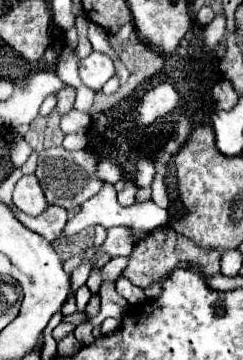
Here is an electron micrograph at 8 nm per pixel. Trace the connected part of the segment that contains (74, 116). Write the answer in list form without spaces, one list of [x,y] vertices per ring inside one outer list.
[[[72,109],[69,113],[63,115],[60,123],[64,134],[85,133],[89,125],[91,125],[91,117],[76,109]]]

